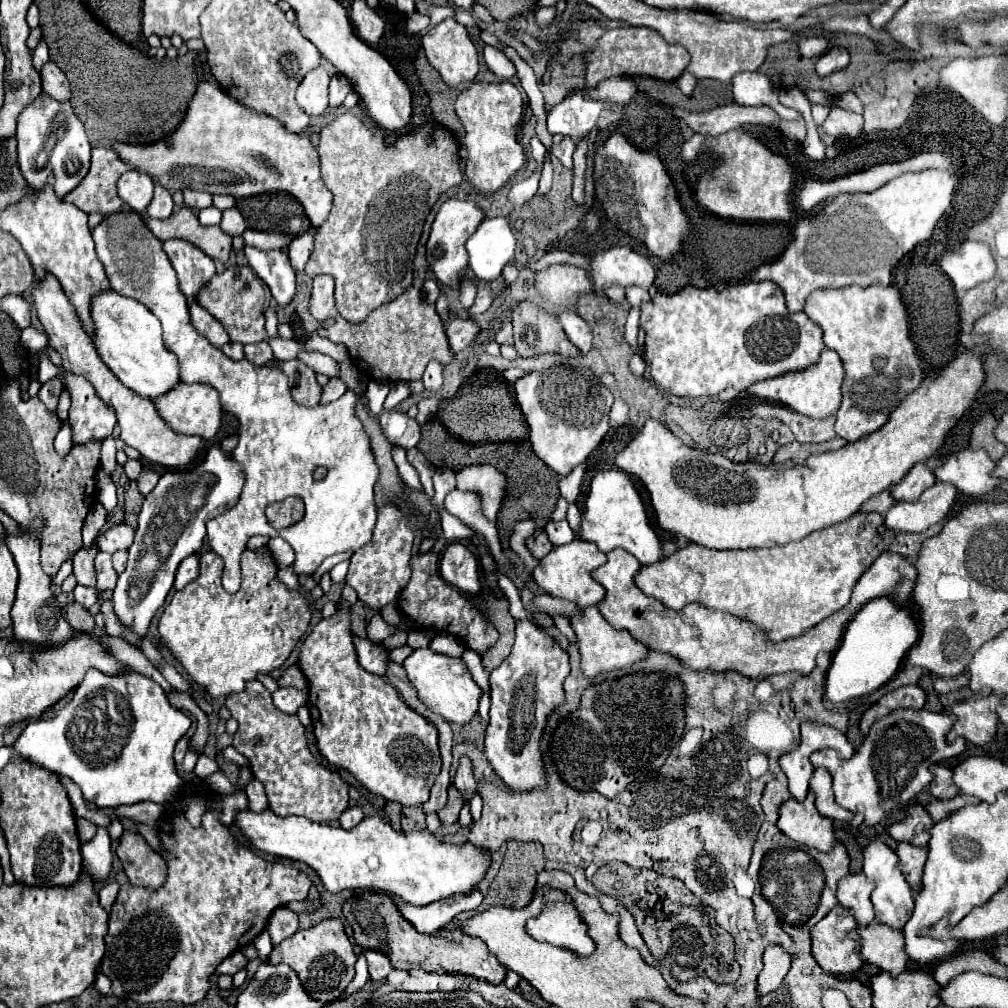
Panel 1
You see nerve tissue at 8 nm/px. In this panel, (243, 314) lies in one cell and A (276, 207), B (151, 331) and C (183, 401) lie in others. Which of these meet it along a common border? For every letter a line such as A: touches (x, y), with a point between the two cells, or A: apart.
A: apart
B: apart
C: apart

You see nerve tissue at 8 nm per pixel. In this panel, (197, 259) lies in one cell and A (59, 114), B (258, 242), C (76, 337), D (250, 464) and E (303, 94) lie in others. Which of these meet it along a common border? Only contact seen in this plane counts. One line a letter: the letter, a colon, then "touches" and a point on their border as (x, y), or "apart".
A: apart
B: apart
C: apart
D: touches (174, 272)
E: apart

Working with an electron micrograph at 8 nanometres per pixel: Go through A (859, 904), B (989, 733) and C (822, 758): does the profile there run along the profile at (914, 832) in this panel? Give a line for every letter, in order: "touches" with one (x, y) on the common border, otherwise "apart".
A: apart
B: apart
C: touches (903, 818)

